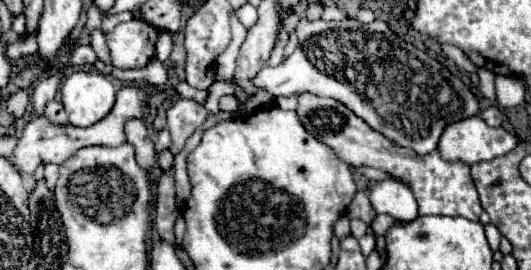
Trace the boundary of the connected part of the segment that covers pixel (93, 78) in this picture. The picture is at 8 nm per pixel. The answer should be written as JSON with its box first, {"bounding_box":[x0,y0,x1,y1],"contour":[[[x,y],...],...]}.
{"bounding_box":[61,71,115,127],"contour":[[[75,71],[63,81],[61,101],[71,125],[89,127],[111,111],[115,103],[115,87],[101,73]]]}

